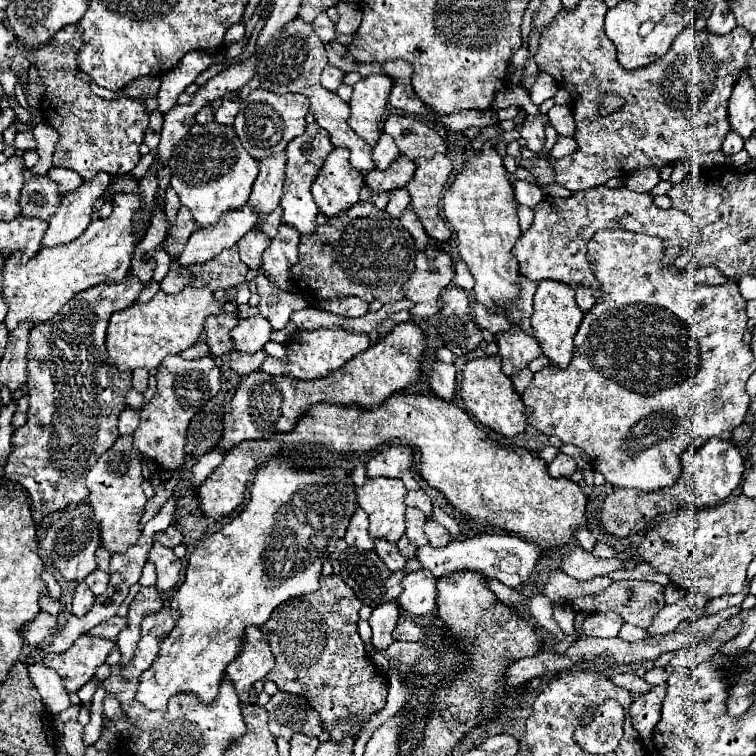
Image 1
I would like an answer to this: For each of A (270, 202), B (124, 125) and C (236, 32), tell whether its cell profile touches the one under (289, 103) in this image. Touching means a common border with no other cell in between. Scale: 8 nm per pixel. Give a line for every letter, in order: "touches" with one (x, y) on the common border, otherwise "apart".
A: touches (271, 154)
B: apart
C: apart

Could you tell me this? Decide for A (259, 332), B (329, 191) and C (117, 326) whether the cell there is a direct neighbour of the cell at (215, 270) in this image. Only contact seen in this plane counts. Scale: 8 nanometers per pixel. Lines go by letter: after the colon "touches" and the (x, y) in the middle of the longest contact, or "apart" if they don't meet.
A: apart
B: apart
C: touches (185, 286)

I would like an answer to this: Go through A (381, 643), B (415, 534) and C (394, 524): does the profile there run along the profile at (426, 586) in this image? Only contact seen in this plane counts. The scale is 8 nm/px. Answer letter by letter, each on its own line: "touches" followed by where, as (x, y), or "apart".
A: touches (400, 608)
B: apart
C: apart

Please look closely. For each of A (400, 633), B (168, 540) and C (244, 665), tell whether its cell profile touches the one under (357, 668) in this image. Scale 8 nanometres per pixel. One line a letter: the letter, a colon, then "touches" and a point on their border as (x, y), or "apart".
A: apart
B: apart
C: touches (271, 651)

